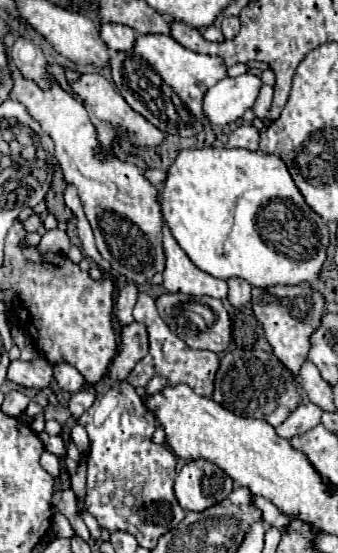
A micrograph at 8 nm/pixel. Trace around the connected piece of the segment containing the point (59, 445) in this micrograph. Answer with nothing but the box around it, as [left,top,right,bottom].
[40,435,66,455]

